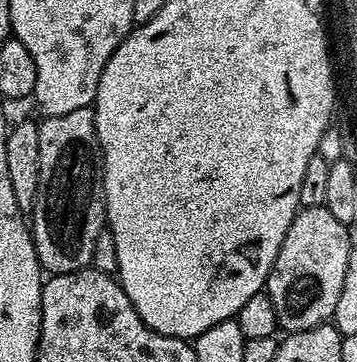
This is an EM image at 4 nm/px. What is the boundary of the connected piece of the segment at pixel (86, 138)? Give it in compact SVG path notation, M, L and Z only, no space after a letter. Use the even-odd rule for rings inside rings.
M94 107L48 116L39 124L41 134L41 178L35 205L29 213L29 227L35 241L35 257L47 274L69 274L90 265L97 234L105 230L107 207L103 201L103 152L95 129Z

